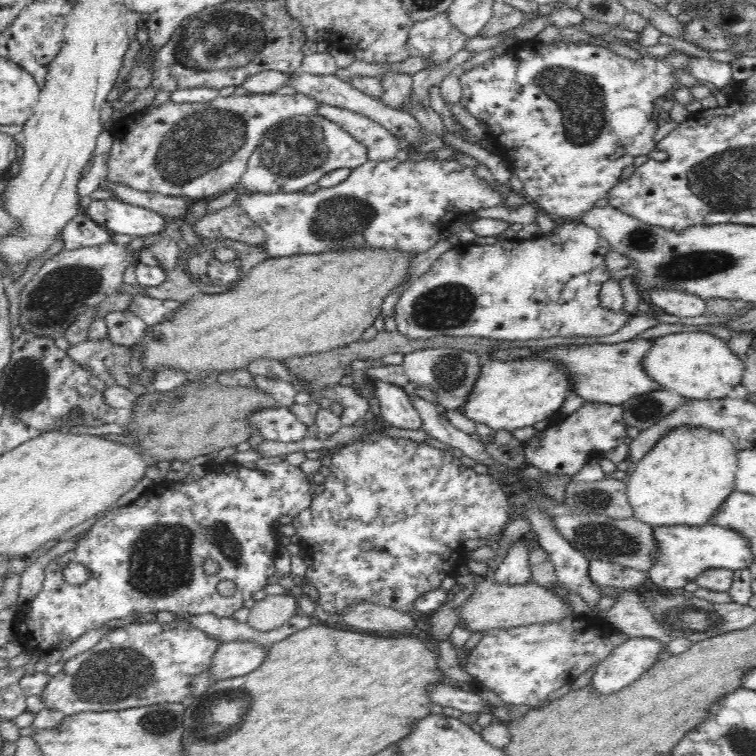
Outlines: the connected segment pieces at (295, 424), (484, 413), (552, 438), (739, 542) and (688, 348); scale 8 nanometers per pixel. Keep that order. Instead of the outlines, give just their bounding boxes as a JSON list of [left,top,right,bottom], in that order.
[[248,407,308,442],[458,359,572,431],[524,401,629,477],[648,523,754,588],[642,330,745,400]]

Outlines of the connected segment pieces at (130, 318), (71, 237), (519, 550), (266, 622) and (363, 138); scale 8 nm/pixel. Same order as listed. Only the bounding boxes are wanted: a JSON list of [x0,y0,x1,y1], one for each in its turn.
[[105,310,149,347],[62,211,113,250],[493,539,531,585],[247,592,298,632],[314,104,400,160]]

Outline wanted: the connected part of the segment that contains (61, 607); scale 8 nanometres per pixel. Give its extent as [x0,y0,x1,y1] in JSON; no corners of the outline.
[13,458,314,654]

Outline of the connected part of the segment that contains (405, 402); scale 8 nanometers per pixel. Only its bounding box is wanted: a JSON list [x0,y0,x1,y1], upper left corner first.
[374,379,422,430]

